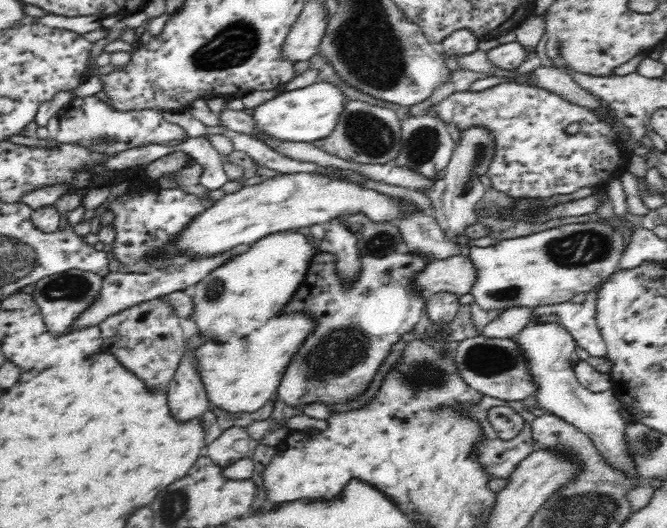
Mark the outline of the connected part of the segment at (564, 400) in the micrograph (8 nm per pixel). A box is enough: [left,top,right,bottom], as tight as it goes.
[513,319,637,479]

